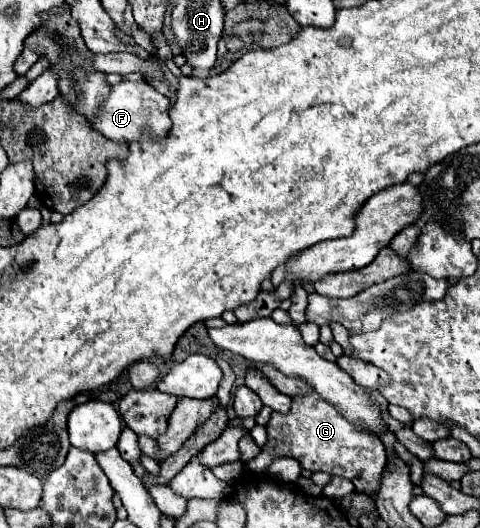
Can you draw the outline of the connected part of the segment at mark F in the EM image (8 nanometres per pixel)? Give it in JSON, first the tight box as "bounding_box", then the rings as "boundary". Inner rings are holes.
{"bounding_box":[90,81,170,143],"boundary":[[[120,81],[110,87],[110,95],[104,99],[102,107],[98,107],[90,123],[98,133],[114,141],[126,141],[126,143],[136,141],[146,127],[156,137],[164,137],[170,131],[168,109],[170,109],[170,101],[146,81]]]}

